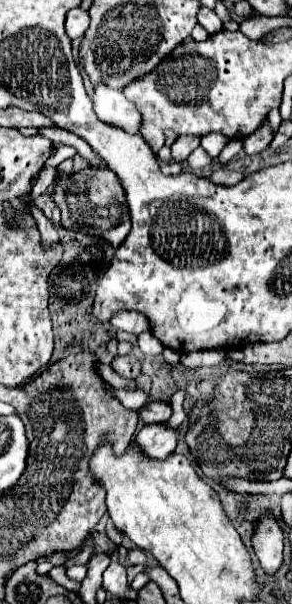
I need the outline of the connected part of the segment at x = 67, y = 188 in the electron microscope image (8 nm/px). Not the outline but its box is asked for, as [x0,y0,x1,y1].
[51,166,131,248]

